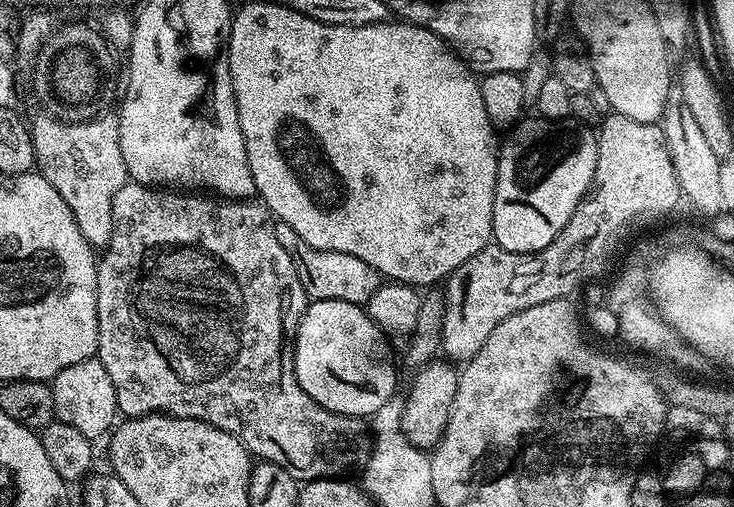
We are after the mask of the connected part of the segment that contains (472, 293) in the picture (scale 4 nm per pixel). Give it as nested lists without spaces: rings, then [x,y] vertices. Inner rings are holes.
[[[612,111],[598,125],[596,145],[598,162],[594,166],[594,178],[588,192],[582,202],[578,202],[574,214],[570,214],[570,222],[562,226],[562,234],[558,234],[558,238],[554,238],[550,246],[537,252],[511,252],[499,246],[489,246],[474,254],[474,258],[462,262],[462,266],[458,266],[458,270],[454,270],[448,277],[443,289],[442,352],[449,361],[467,362],[474,358],[474,354],[482,350],[486,338],[490,338],[494,326],[498,326],[498,322],[506,322],[510,314],[518,314],[542,302],[571,297],[571,292],[579,293],[585,286],[599,281],[603,277],[600,275],[607,270],[612,255],[621,251],[625,241],[651,229],[651,224],[658,223],[663,216],[676,212],[680,187],[664,131],[660,129],[659,123],[638,122],[634,118],[626,118],[626,114]]]

